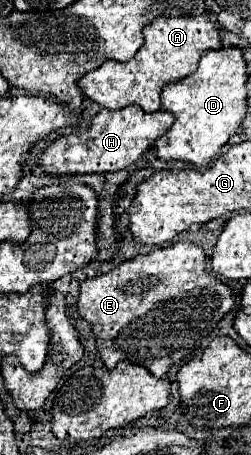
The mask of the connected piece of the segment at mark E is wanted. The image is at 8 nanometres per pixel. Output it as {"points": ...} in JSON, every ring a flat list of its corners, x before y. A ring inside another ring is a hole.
{"points":[[175,241,171,247,161,247,147,255,123,261,109,273,101,273,81,283,77,309,79,315,91,325,97,351,107,369,115,367,119,361,131,361,143,365,157,379,161,379,171,365,189,361,211,335,217,335,217,323,235,307,235,293,207,269,205,261,205,253,197,245,189,241]]}

